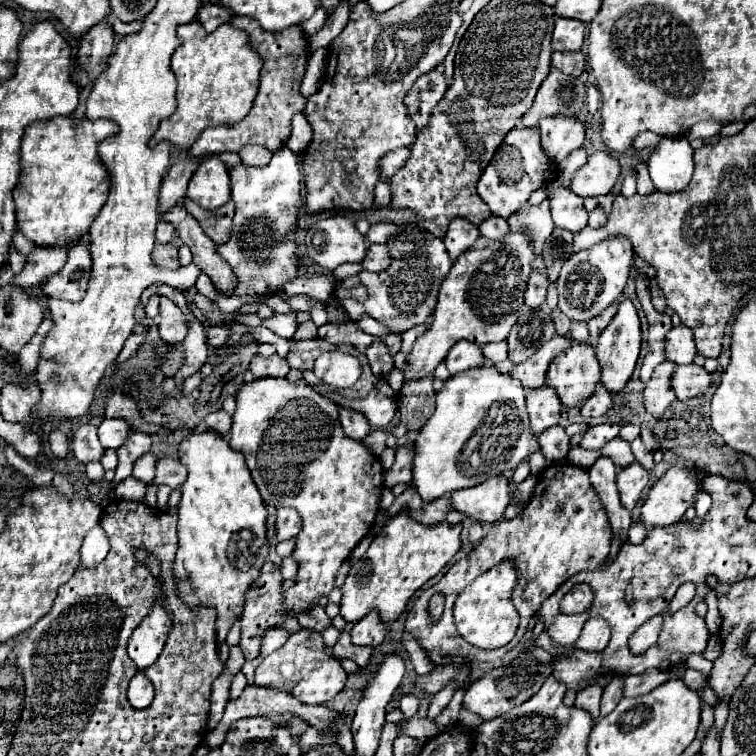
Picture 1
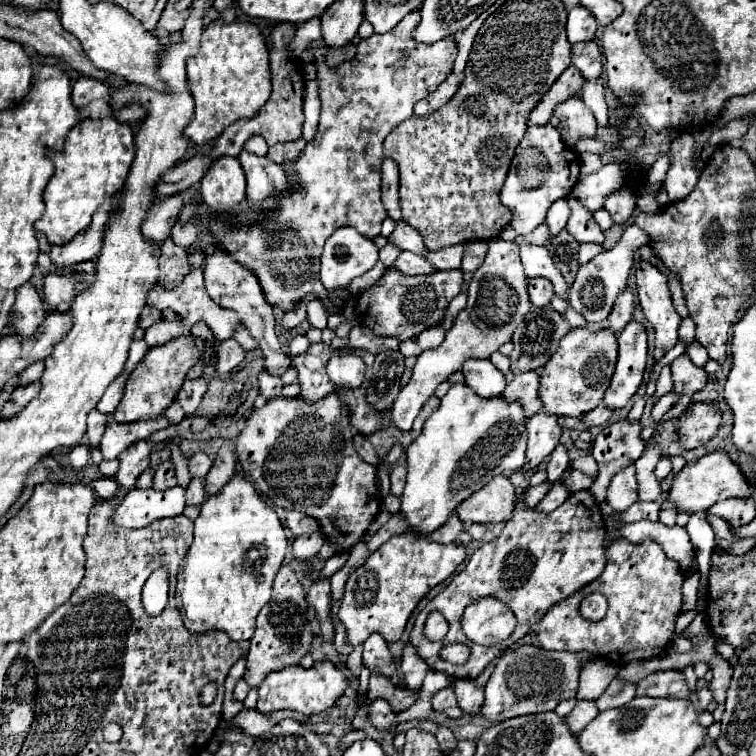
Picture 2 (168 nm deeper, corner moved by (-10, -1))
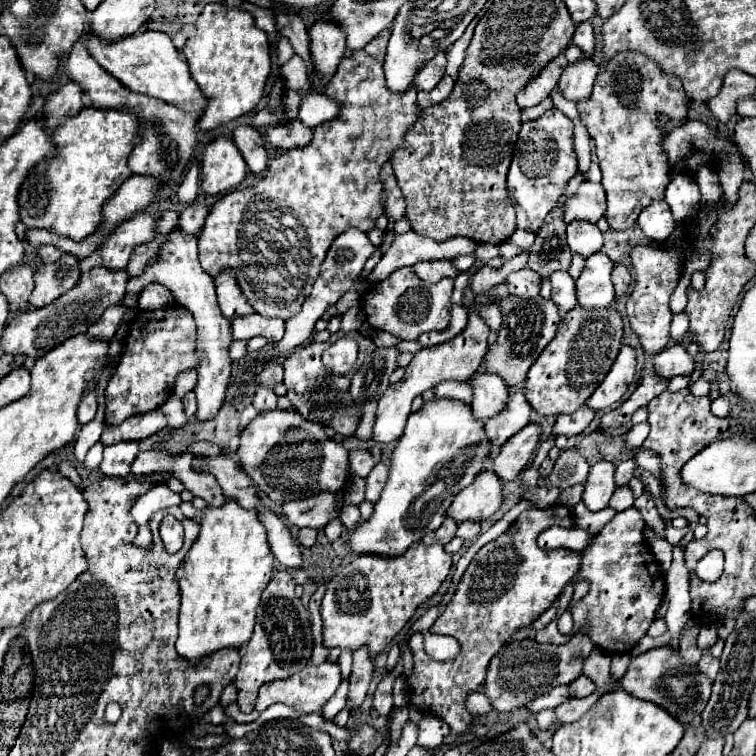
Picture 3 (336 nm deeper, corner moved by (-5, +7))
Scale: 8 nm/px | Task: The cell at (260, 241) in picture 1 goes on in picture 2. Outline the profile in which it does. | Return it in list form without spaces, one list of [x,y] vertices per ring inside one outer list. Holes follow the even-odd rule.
[[[245,149],[239,153],[239,161],[247,175],[247,199],[271,197],[273,191],[287,191],[287,175],[281,165],[267,157],[257,157]]]

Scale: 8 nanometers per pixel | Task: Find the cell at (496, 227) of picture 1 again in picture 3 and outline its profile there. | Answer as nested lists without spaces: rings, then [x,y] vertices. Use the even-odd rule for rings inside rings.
[[[554,271],[548,281],[552,283],[552,301],[558,305],[562,313],[572,311],[578,301],[576,301],[576,291],[574,291],[574,279],[568,273]]]

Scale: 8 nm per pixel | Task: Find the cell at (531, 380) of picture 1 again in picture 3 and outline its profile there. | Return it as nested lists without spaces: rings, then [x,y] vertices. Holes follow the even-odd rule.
[[[518,389],[508,395],[506,407],[500,413],[484,421],[486,433],[492,441],[492,451],[490,451],[492,459],[498,455],[500,447],[530,421],[530,413],[532,405],[526,401],[524,389]]]

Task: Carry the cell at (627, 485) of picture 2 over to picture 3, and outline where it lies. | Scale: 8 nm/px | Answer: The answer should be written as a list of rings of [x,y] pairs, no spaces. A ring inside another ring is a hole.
[[[598,461],[592,465],[588,481],[584,483],[584,503],[592,511],[600,511],[608,507],[610,497],[616,491],[616,481],[614,481],[616,465],[612,461]]]

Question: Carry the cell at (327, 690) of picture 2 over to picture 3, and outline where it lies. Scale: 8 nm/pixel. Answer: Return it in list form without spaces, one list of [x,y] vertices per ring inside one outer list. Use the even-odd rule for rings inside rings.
[[[324,661],[320,665],[306,665],[294,677],[286,677],[286,679],[278,679],[278,681],[270,681],[270,683],[262,685],[254,709],[258,713],[262,713],[264,709],[268,709],[274,703],[284,703],[284,705],[294,707],[300,713],[314,713],[314,711],[320,711],[326,705],[326,701],[336,693],[340,681],[342,681],[342,677],[340,677],[338,663]]]

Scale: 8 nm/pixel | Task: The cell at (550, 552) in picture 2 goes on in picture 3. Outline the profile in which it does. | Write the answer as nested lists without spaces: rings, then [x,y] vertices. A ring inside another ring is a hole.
[[[556,503],[546,509],[524,511],[516,519],[518,529],[514,533],[502,533],[474,555],[444,613],[440,613],[430,627],[432,633],[444,633],[458,639],[462,651],[454,661],[434,661],[424,651],[424,635],[414,633],[410,637],[414,653],[414,675],[408,677],[410,703],[424,713],[442,717],[450,725],[452,733],[468,731],[472,725],[474,717],[464,707],[464,695],[468,691],[476,691],[484,683],[490,659],[506,643],[510,633],[514,629],[528,627],[540,613],[544,613],[580,569],[580,553],[572,549],[546,551],[536,545],[538,535],[552,525],[572,529],[572,509]]]

